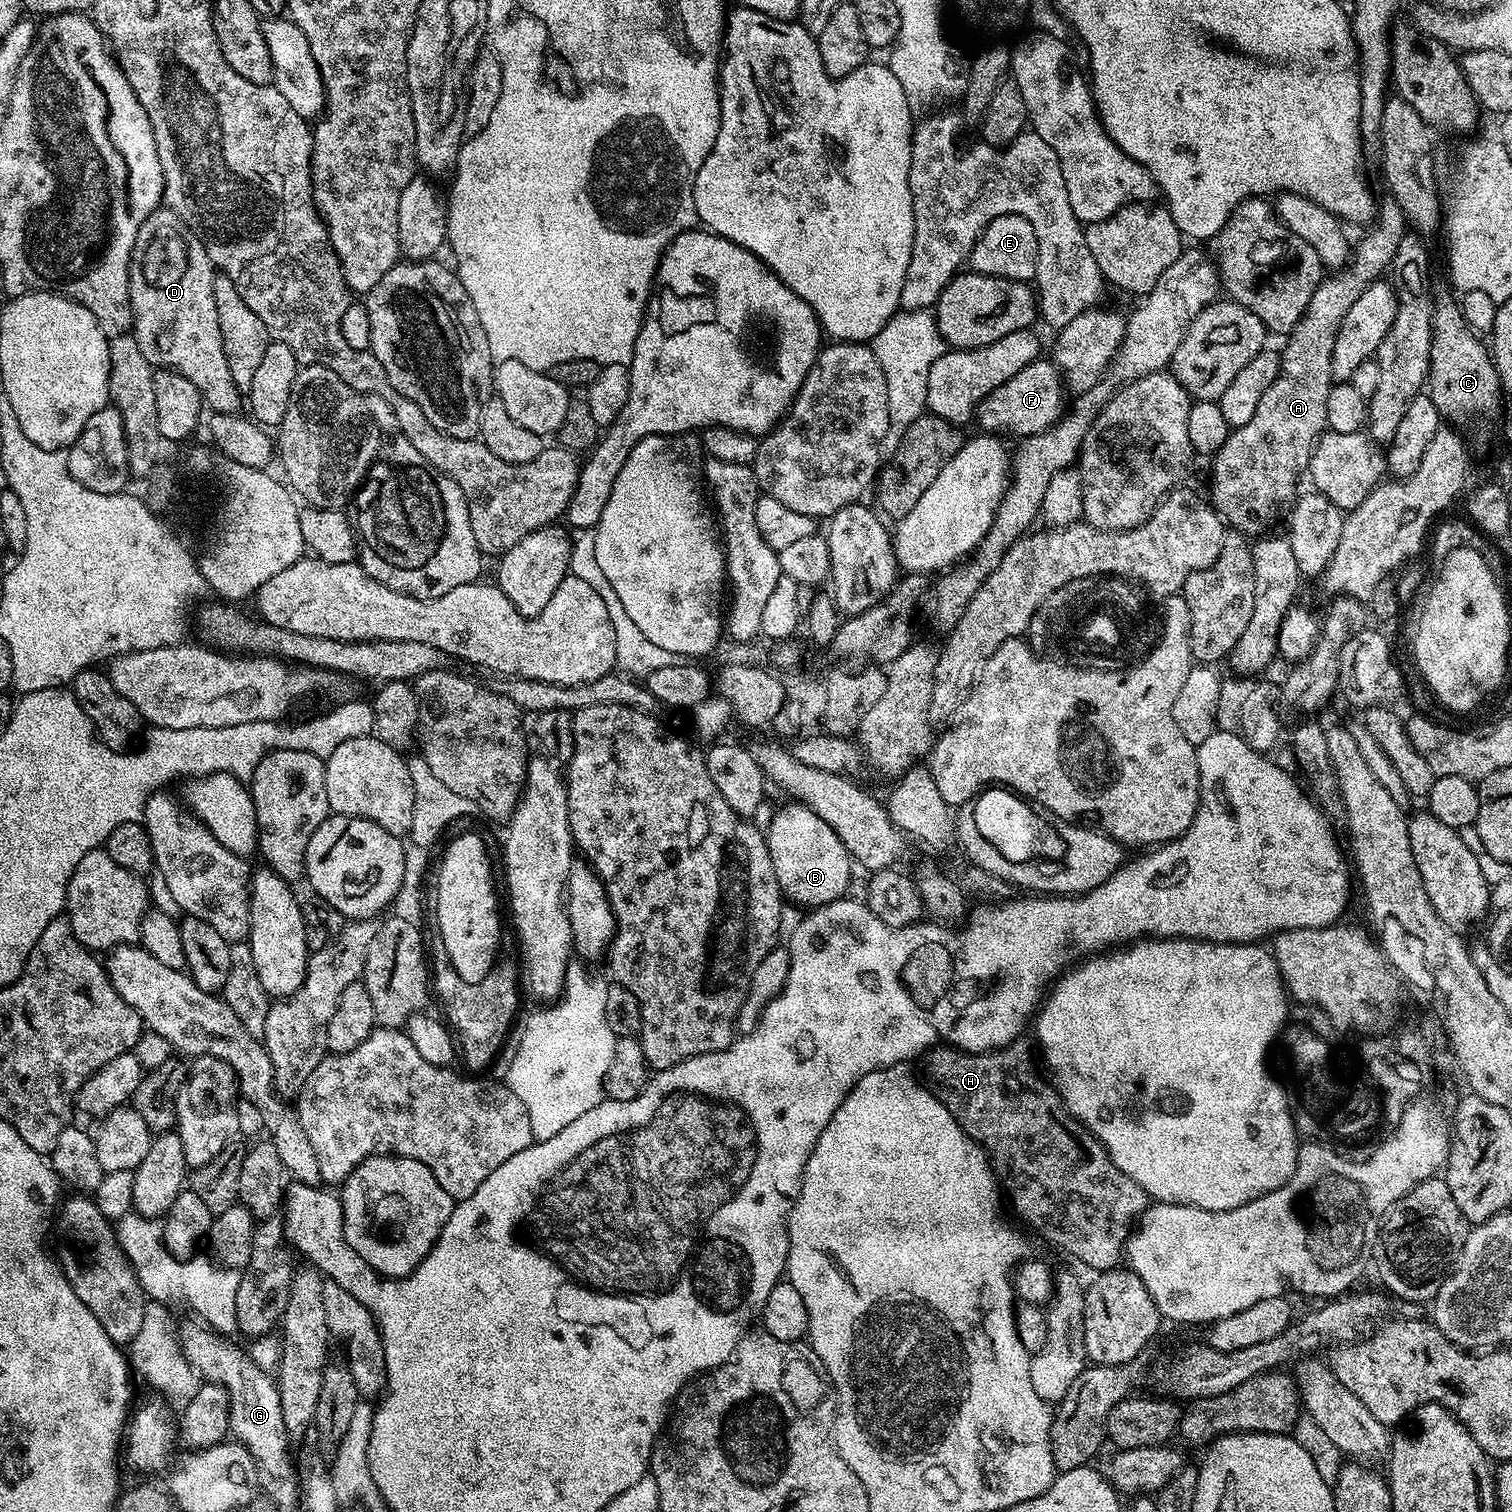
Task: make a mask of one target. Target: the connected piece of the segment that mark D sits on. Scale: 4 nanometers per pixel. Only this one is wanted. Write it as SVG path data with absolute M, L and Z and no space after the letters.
M161 206L145 218L136 235L128 267L128 289L132 303L131 335L135 336L138 350L146 354L149 364L173 368L184 379L181 381L198 389L207 407L209 404L214 411L227 413L228 400L241 399L242 394L238 386L234 386L234 378L230 378L230 366L226 366L222 330L218 326L216 280L218 276L203 239L189 227L179 211L172 209L171 212L167 206Z

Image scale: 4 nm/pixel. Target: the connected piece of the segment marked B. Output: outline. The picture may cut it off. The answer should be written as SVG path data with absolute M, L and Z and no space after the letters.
M788 803L771 815L770 826L766 828L767 844L783 897L805 908L843 899L854 869L845 844L807 804Z

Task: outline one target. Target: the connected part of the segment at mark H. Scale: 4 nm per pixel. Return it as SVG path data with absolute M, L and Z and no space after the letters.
M1024 1038L1014 1040L1004 1048L997 1048L995 1052L962 1052L960 1049L951 1046L937 1046L931 1049L922 1060L925 1076L923 1079L926 1081L926 1087L932 1095L938 1098L938 1102L942 1102L942 1106L946 1106L946 1110L950 1110L950 1114L958 1122L958 1126L962 1126L964 1133L971 1140L975 1140L987 1152L988 1161L992 1164L992 1171L995 1172L997 1180L1002 1185L1007 1199L1008 1196L1012 1199L1013 1210L1034 1231L1041 1232L1054 1247L1061 1248L1066 1255L1073 1256L1078 1263L1085 1264L1088 1268L1096 1268L1094 1270L1097 1273L1115 1269L1125 1255L1128 1237L1131 1236L1133 1228L1136 1227L1140 1217L1143 1216L1145 1210L1150 1206L1150 1197L1146 1194L1146 1190L1142 1190L1142 1186L1138 1186L1138 1182L1134 1182L1134 1178L1122 1174L1122 1170L1118 1170L1118 1166L1114 1166L1114 1162L1108 1157L1108 1152L1100 1145L1099 1140L1080 1121L1069 1114L1062 1102L1062 1098L1042 1075L1038 1064L1038 1069L1036 1069L1036 1064L1032 1061L1032 1052L1034 1056L1033 1045L1031 1043L1028 1045L1026 1041L1027 1039Z

